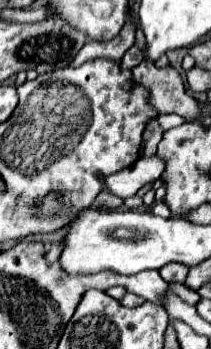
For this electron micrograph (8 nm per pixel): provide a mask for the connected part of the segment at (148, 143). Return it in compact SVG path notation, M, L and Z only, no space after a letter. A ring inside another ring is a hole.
M149 119L149 125L145 127L145 137L141 143L139 157L151 157L157 149L157 143L161 141L161 137L163 137L163 129L159 127L157 119Z

